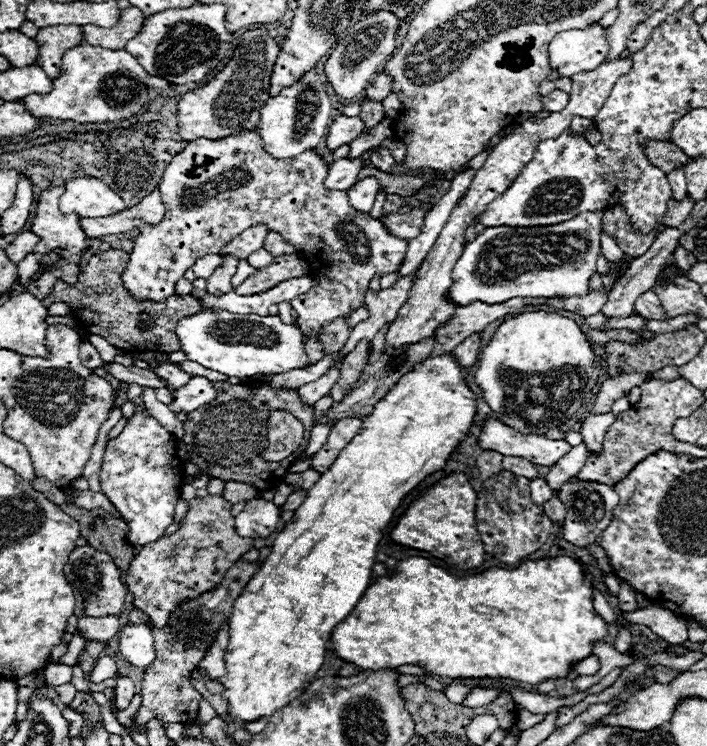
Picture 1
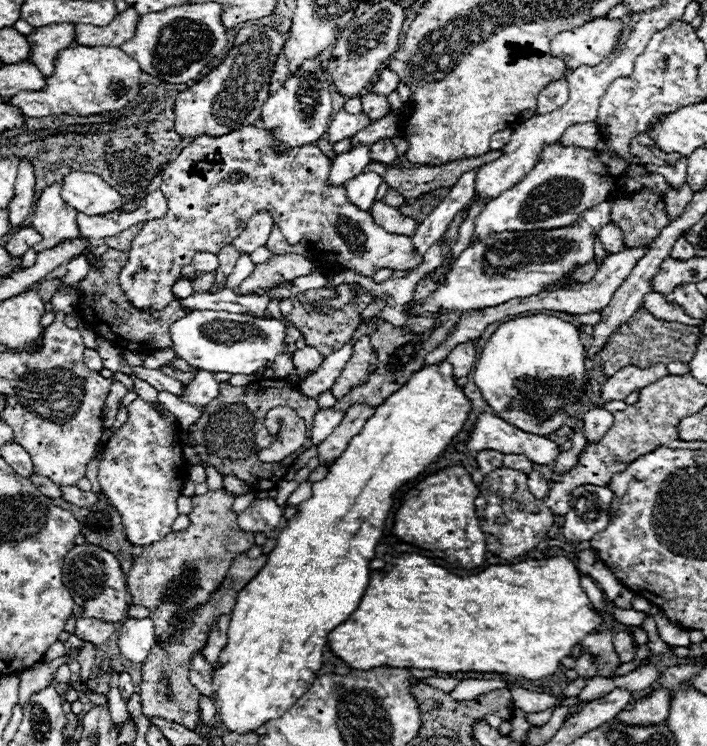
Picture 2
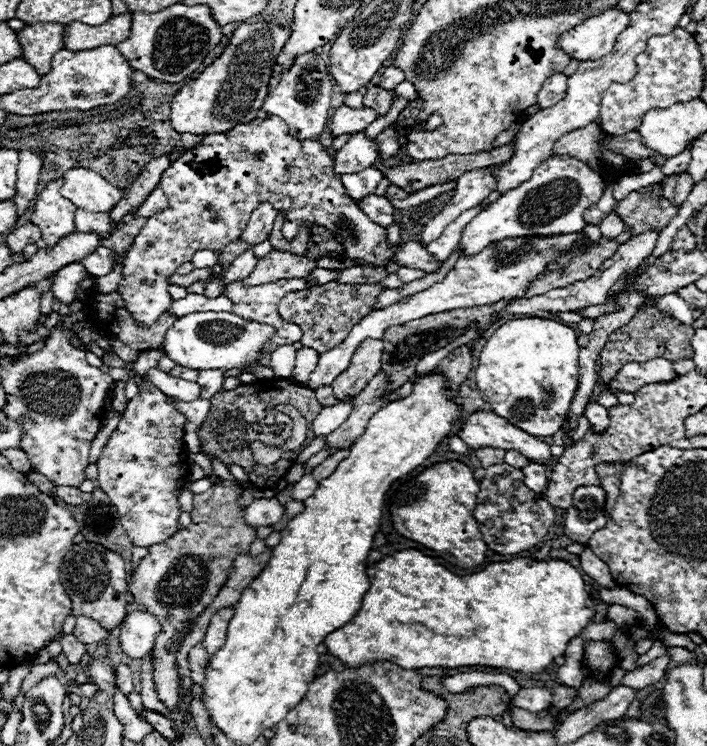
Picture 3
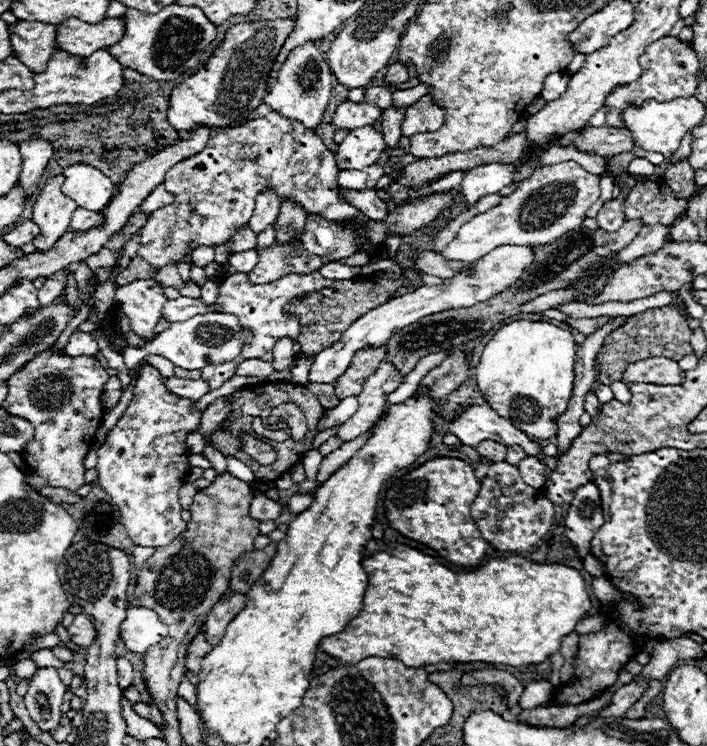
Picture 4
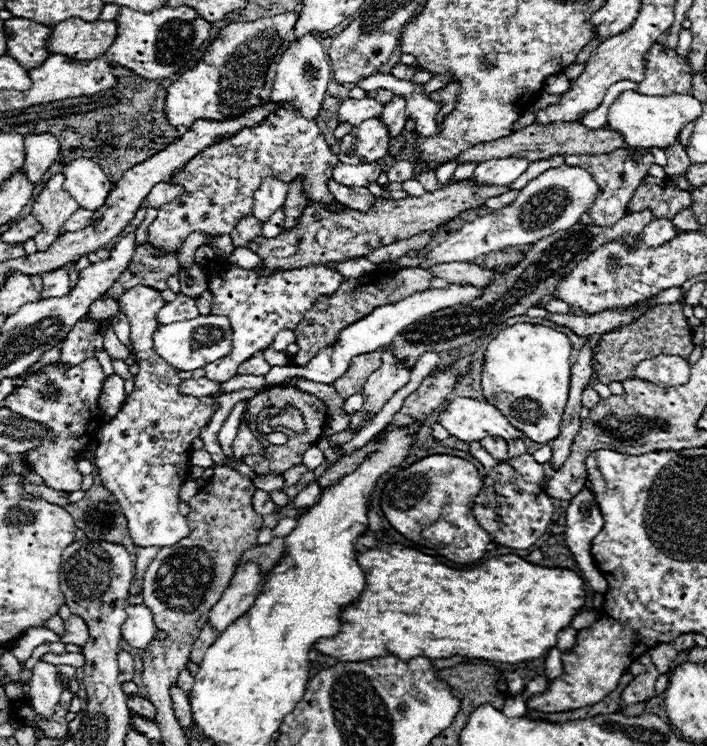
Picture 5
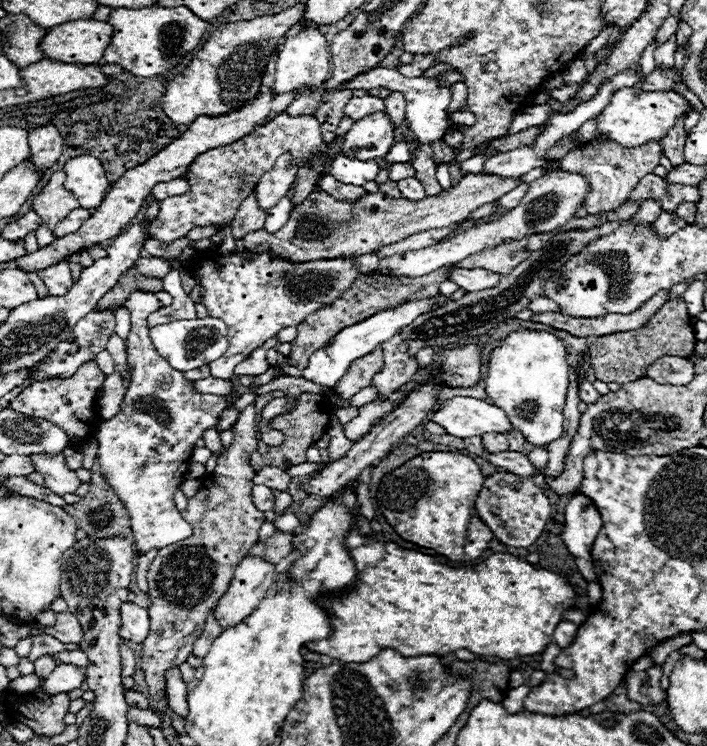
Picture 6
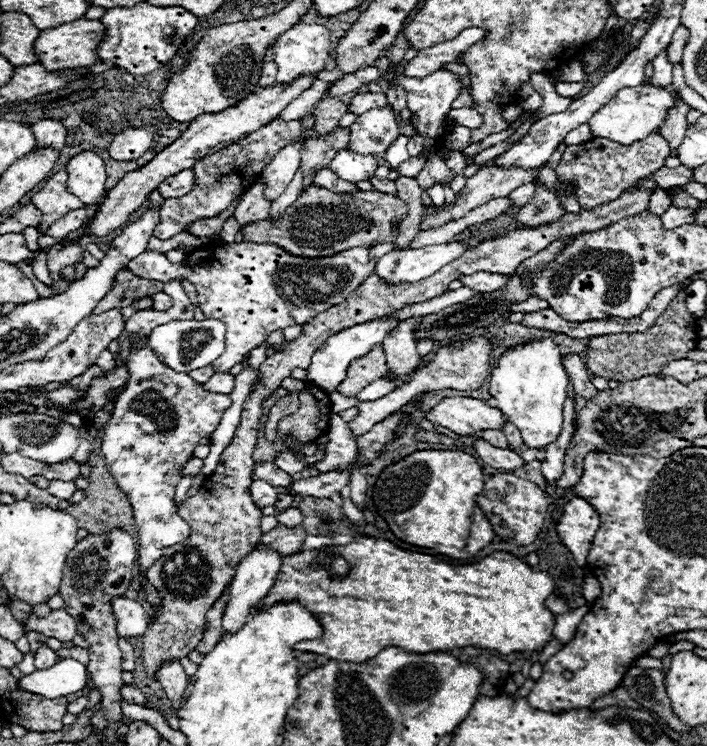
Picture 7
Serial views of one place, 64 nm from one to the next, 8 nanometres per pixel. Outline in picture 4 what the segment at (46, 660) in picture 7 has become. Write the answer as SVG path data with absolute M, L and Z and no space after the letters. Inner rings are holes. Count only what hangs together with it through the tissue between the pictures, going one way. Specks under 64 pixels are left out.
M38 668L30 680L30 688L24 696L30 718L42 728L52 730L58 726L62 712L62 696L66 686L58 678L56 668Z

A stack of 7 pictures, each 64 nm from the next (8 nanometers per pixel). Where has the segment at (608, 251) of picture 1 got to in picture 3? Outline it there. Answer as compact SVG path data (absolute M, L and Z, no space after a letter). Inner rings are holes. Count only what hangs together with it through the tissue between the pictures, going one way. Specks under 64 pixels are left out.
M610 210L610 214L598 226L600 226L602 234L608 236L608 238L616 238L624 230L624 222L618 218L616 210Z

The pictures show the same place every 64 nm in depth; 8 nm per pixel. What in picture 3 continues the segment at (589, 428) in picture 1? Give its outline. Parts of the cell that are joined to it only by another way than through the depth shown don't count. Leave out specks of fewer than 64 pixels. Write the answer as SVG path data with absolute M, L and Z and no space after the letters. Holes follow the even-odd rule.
M588 402L584 416L590 420L590 424L592 424L592 430L594 430L594 432L602 432L602 430L610 424L608 414L606 414L606 408L604 408L604 406L600 406L598 402Z

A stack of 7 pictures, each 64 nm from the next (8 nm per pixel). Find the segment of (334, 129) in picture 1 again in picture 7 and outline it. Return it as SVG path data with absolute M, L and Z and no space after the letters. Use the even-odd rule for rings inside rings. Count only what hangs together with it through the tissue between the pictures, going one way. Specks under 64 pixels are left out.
M360 92L360 94L356 94L352 98L352 104L348 108L350 108L350 112L354 112L354 114L360 116L362 112L366 112L370 108L380 108L380 106L386 106L386 104L388 104L388 98L386 98L384 92L378 92L378 94Z

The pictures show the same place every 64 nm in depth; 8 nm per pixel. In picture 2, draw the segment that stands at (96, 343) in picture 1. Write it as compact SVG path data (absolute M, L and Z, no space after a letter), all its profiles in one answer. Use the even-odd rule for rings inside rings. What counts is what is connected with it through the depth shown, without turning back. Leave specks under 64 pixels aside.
M96 338L96 342L98 342L98 354L100 354L100 358L104 360L104 368L108 368L108 370L112 370L112 372L116 372L116 370L122 370L122 372L128 372L130 376L134 376L132 372L130 372L130 366L120 358L120 350L114 346L114 344L110 344L108 340L104 340L104 338Z

